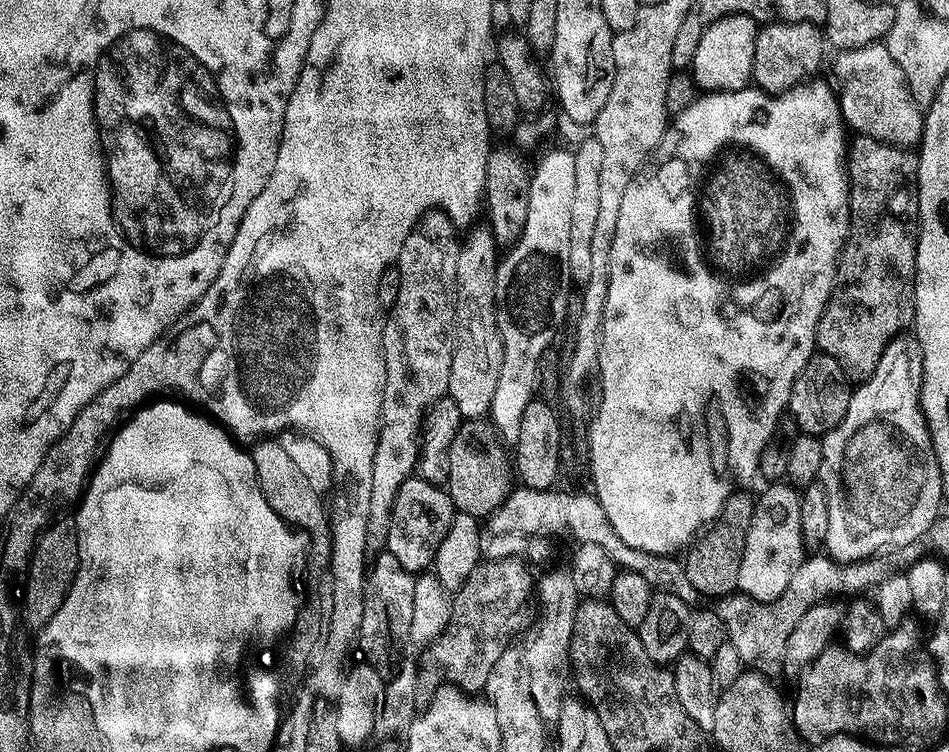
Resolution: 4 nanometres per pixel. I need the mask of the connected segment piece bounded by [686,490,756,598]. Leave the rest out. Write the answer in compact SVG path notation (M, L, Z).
M748 490L733 492L711 527L695 541L694 547L687 553L686 571L691 585L701 597L728 596L738 589L738 566L742 566L746 534L750 530L750 518L756 509L753 493L744 491Z

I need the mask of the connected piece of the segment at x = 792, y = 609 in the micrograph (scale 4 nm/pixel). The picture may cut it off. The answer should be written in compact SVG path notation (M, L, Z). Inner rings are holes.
M820 554L816 564L812 564L812 560L805 558L802 566L798 566L798 570L794 570L794 578L790 578L790 586L786 586L786 590L782 594L782 598L778 598L769 604L763 604L757 600L748 600L745 603L744 616L740 616L736 620L736 636L731 637L731 642L738 654L741 656L741 662L753 672L763 672L765 676L775 677L775 672L782 668L784 664L784 651L786 650L786 638L790 638L790 630L794 630L794 626L798 626L798 618L802 618L802 614L806 614L806 610L810 610L810 606L827 601L829 598L840 598L843 592L852 592L848 594L864 594L867 588L875 589L877 585L884 580L886 569L880 558L869 558L861 560L855 564L841 564L832 559L827 554Z

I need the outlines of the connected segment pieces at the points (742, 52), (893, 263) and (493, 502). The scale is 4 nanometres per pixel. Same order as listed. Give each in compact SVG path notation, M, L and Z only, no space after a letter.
M723 16L718 22L705 30L702 38L698 38L698 50L694 50L690 75L693 85L700 88L701 93L717 94L721 92L737 92L752 84L754 70L754 42L758 26L745 16Z
M853 135L846 148L848 178L848 237L836 262L836 282L832 296L816 327L816 347L834 358L853 382L863 382L874 374L886 346L896 336L913 327L916 318L916 237L920 231L918 210L918 156L872 137Z
M464 420L461 423L458 434L454 434L454 442L450 442L450 470L446 481L446 491L456 512L484 518L503 503L514 488L514 476L504 452L505 447L491 423L484 420Z

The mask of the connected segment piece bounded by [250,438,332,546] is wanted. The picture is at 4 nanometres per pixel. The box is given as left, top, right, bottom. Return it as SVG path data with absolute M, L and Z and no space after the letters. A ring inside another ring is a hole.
M259 439L253 443L255 446L250 450L263 497L270 508L291 527L308 533L310 546L322 540L332 540L331 523L326 520L324 506L317 490L297 460L276 440L279 439Z

